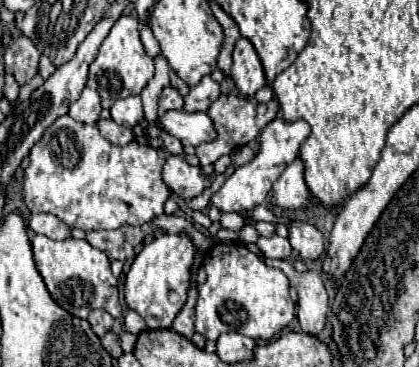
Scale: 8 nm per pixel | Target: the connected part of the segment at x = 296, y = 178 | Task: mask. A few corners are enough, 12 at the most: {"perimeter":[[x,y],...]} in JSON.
{"perimeter":[[297,158],[273,184],[281,210],[313,204]]}

